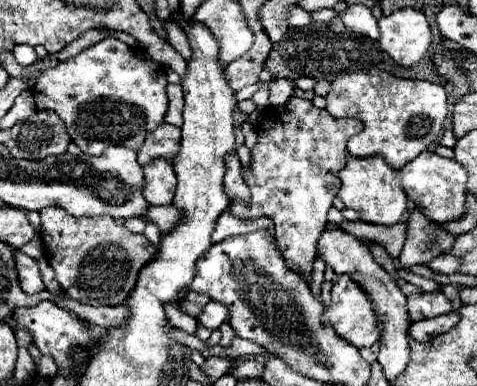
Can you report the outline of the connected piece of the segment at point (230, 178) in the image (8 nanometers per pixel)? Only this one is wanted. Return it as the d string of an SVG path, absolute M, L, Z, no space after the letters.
M236 152L228 154L224 158L226 162L226 176L224 176L224 190L228 192L228 198L232 202L240 200L240 202L250 202L250 190L242 178L242 166L240 160L236 156Z

